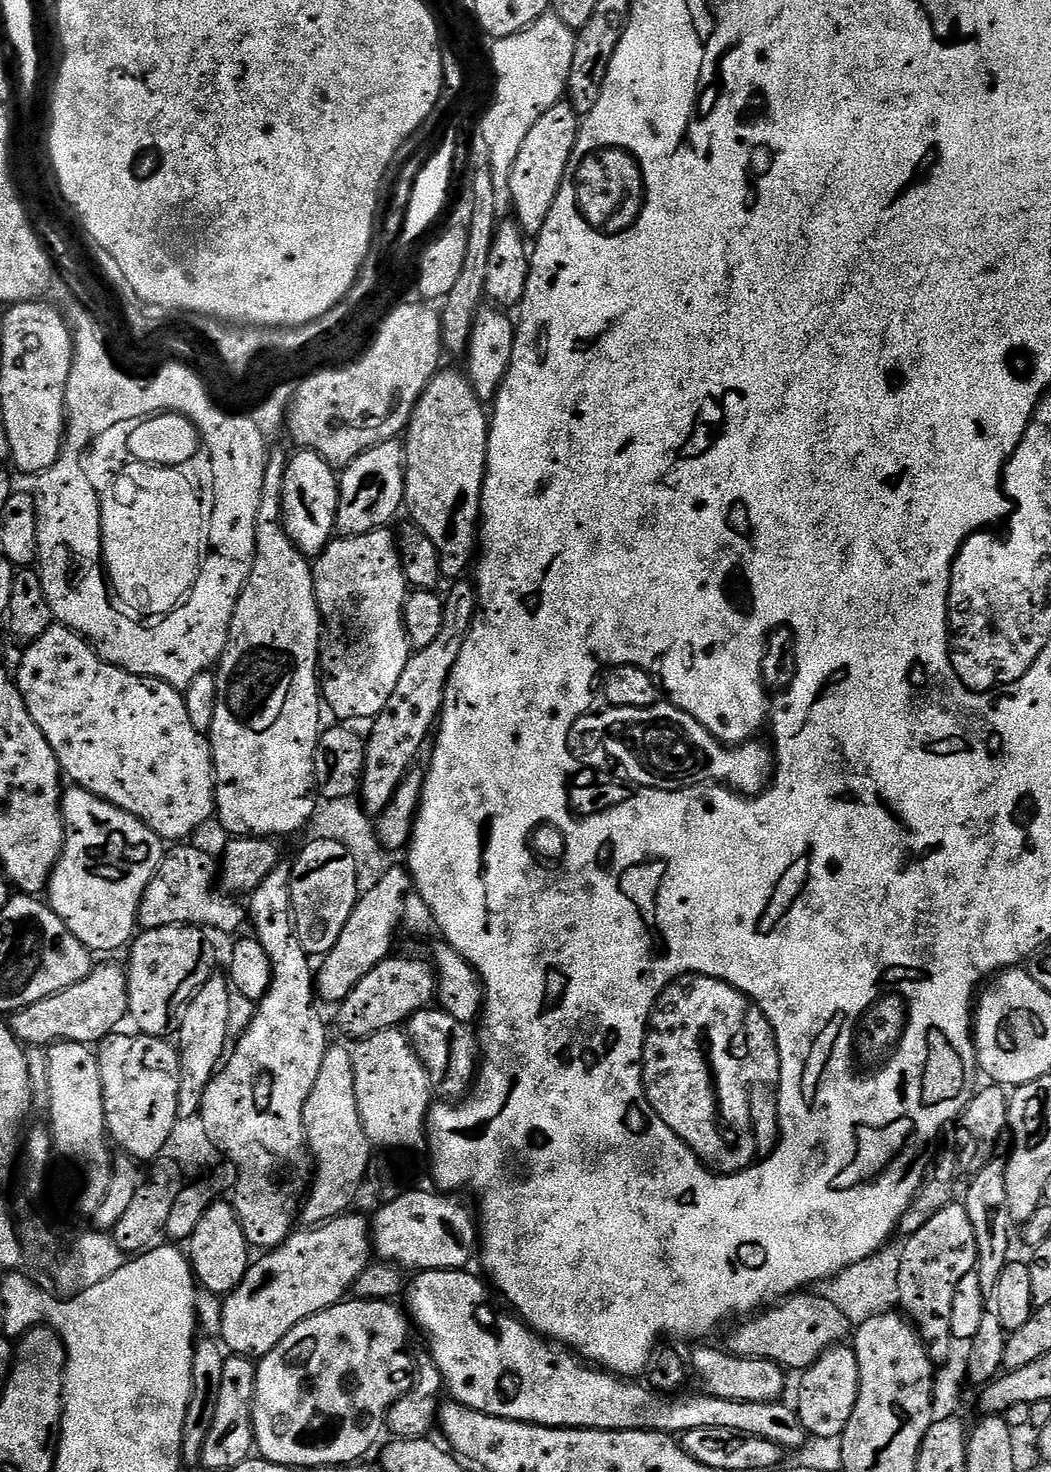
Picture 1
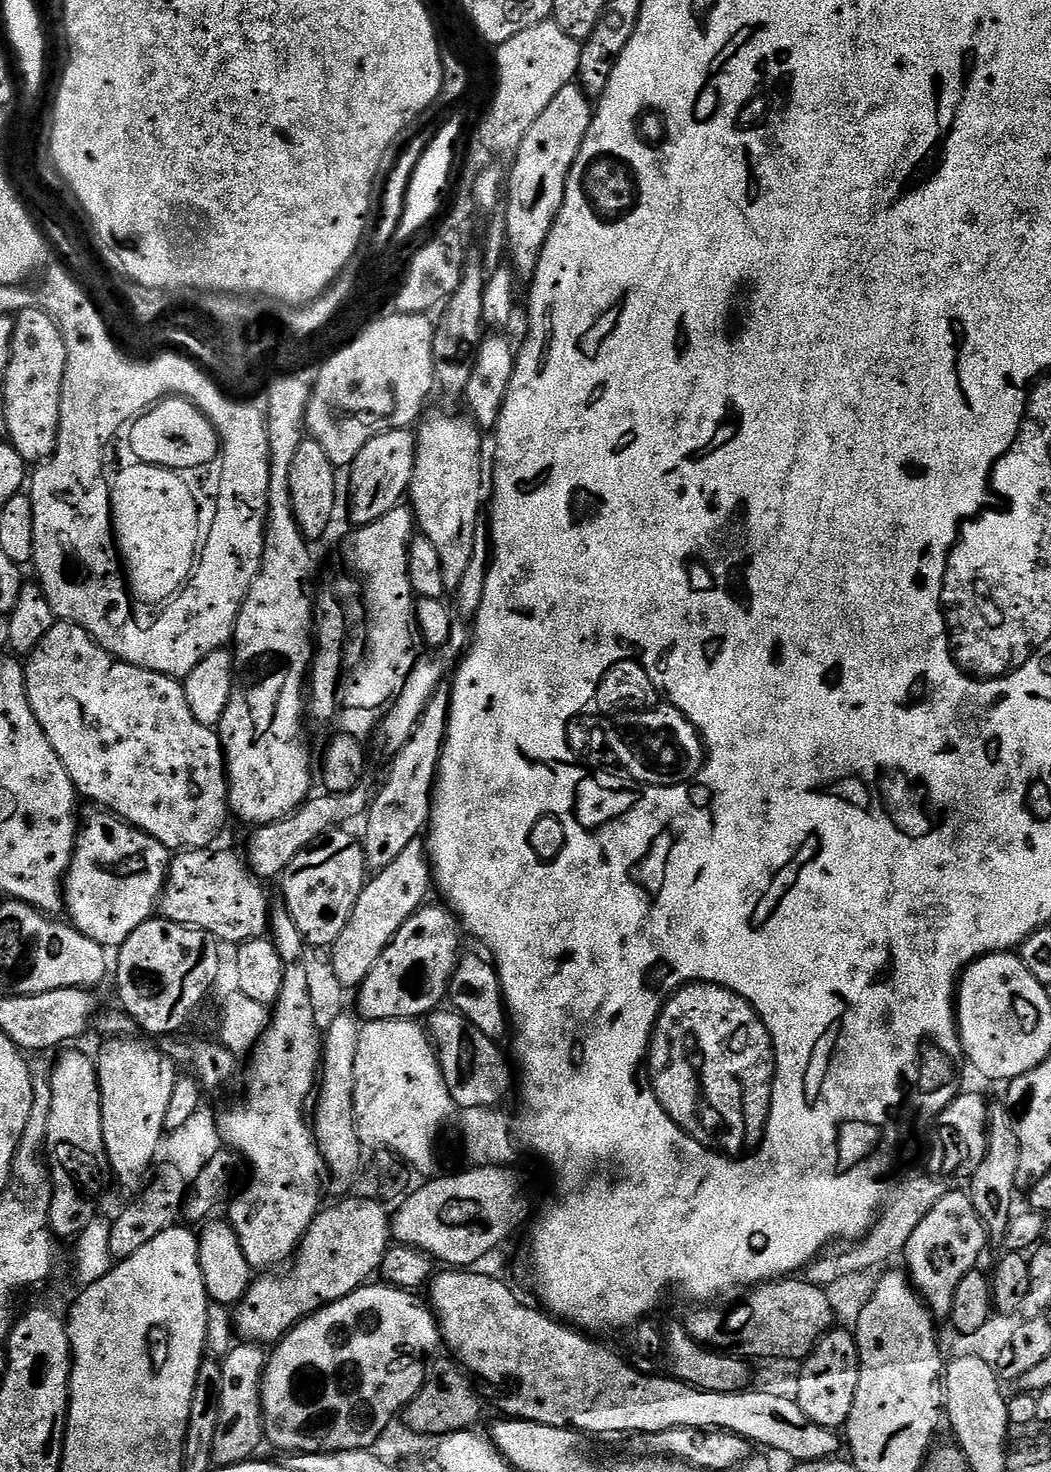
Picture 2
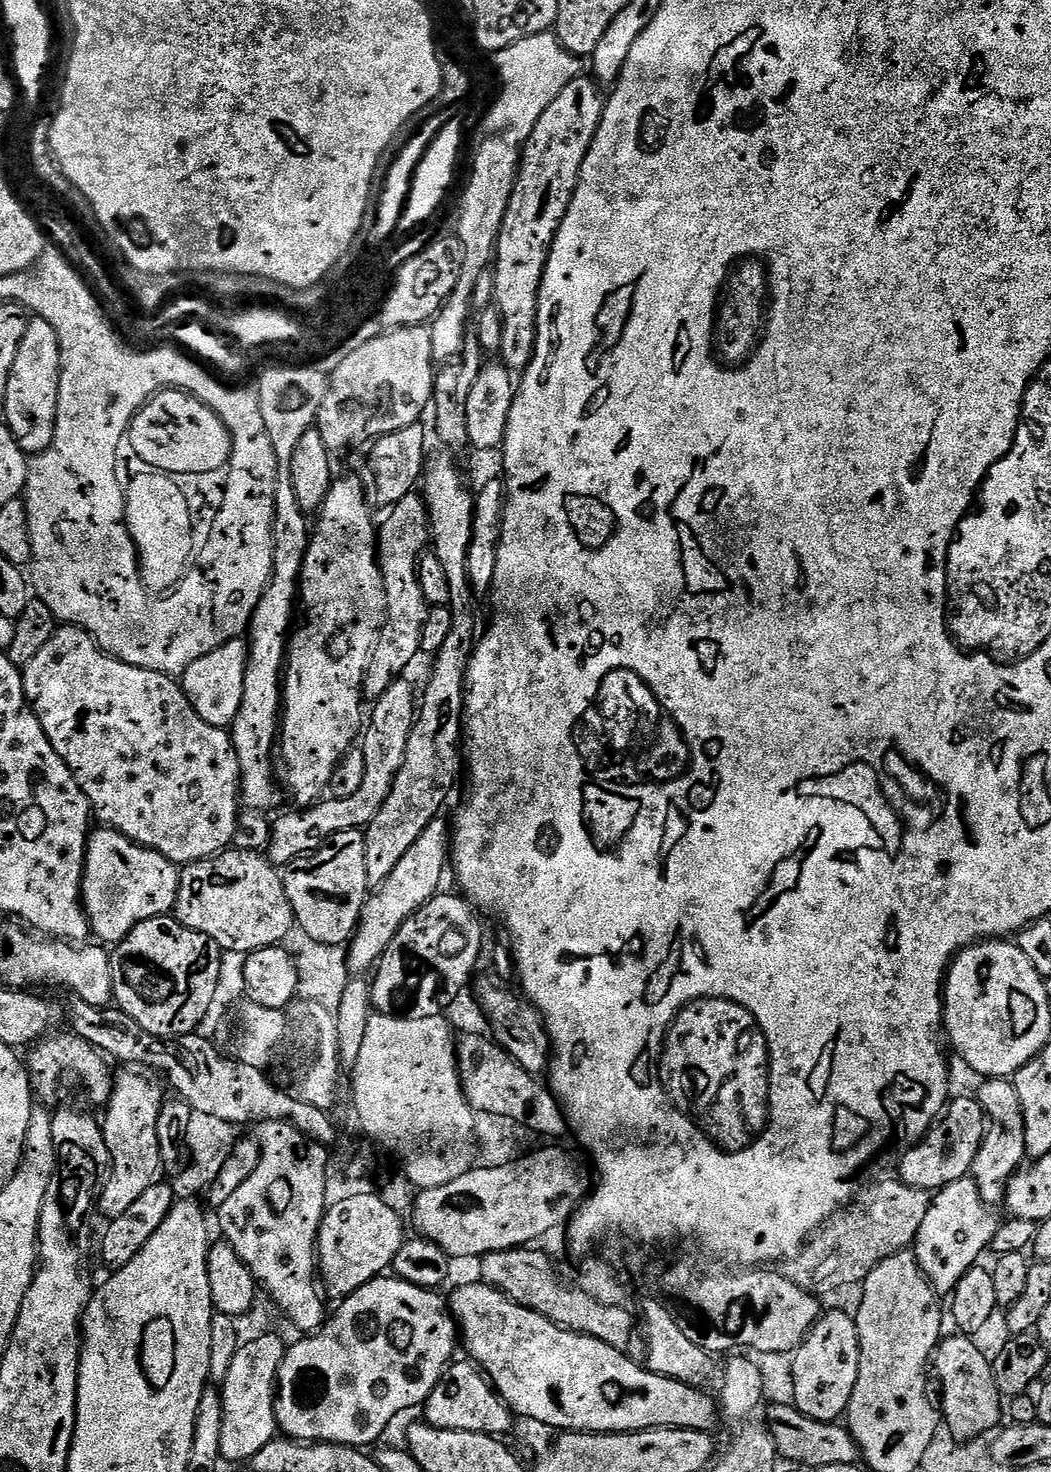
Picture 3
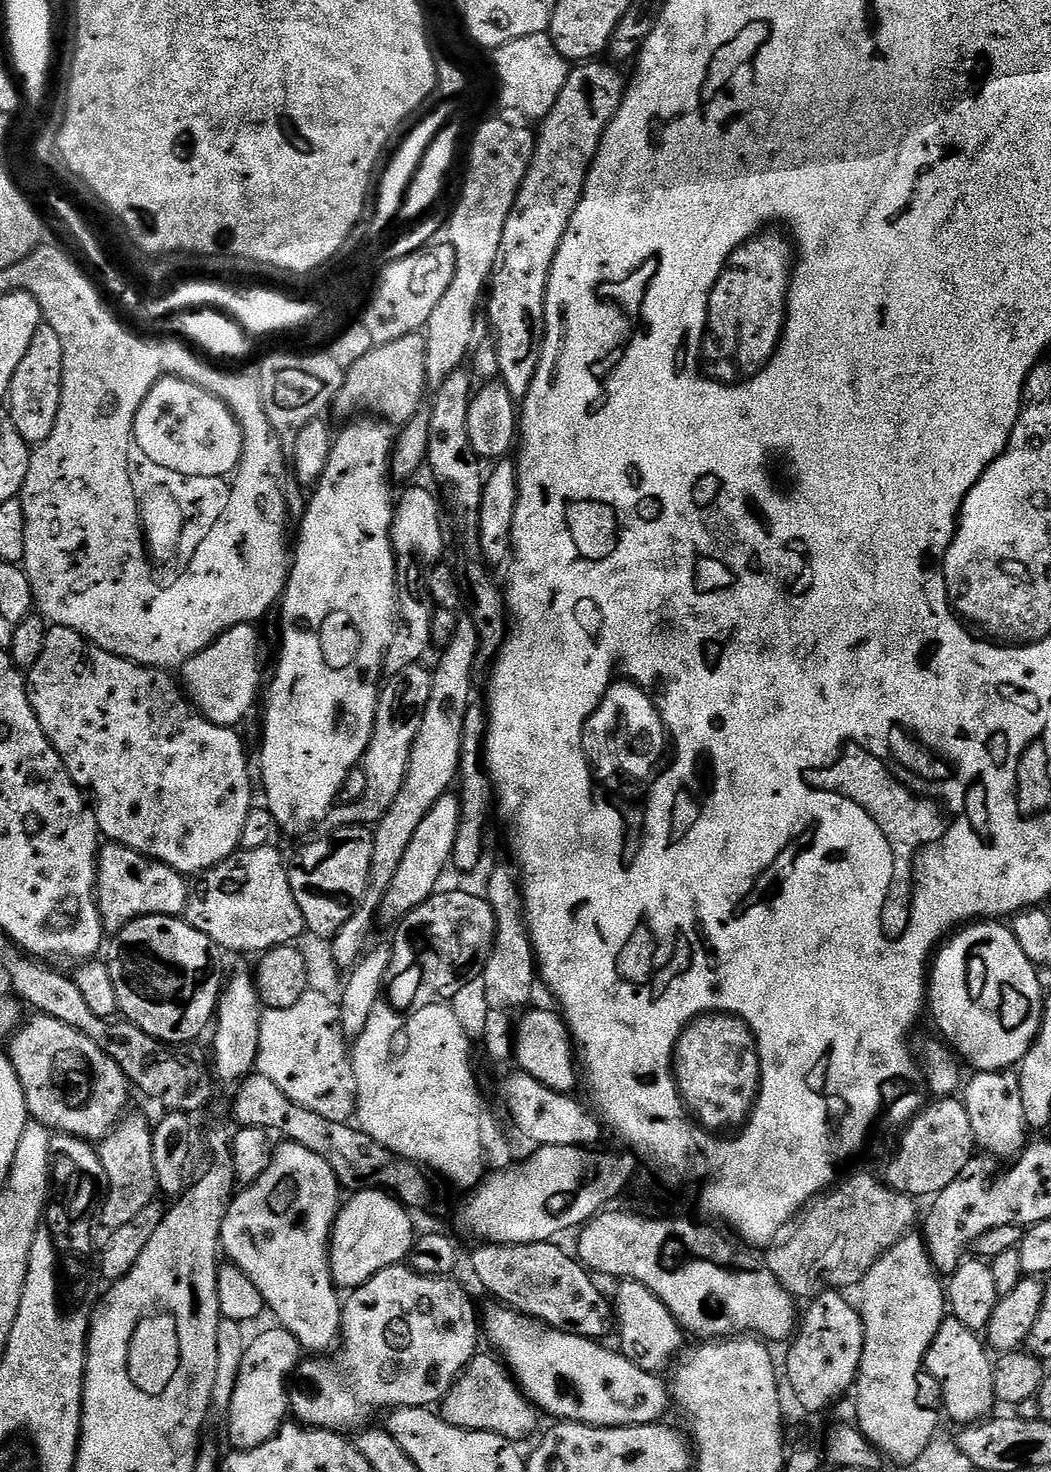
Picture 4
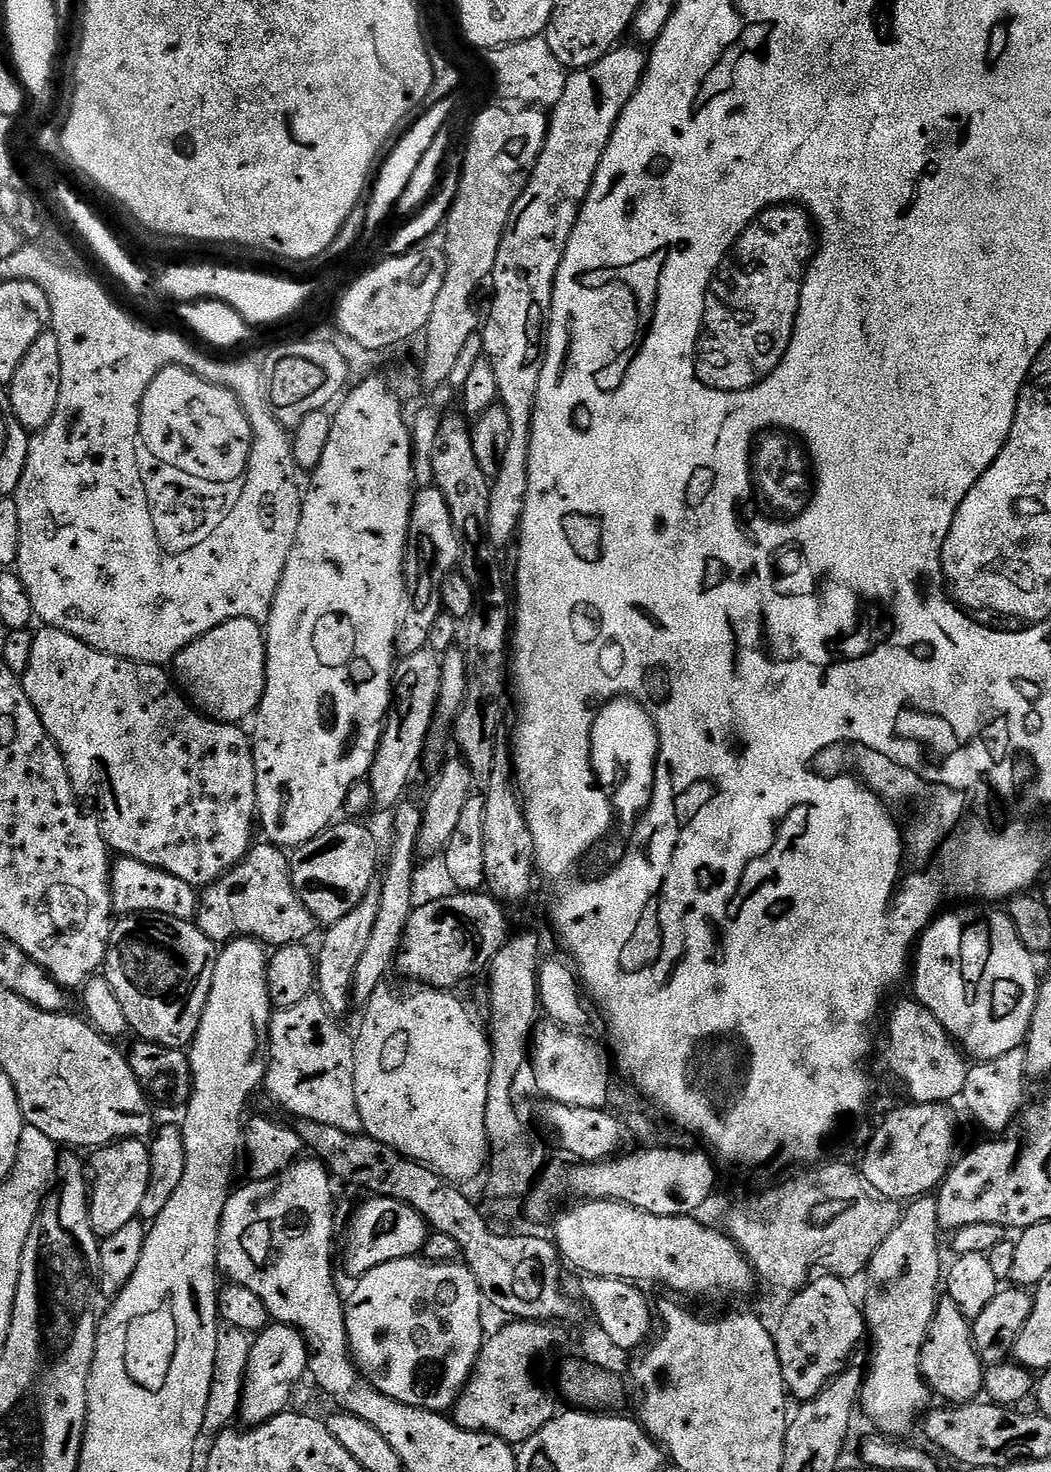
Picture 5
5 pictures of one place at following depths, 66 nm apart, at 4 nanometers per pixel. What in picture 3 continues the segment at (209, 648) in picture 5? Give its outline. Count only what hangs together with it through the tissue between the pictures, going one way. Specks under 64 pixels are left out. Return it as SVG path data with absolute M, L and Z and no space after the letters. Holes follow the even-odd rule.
M237 638L218 646L218 650L210 650L210 654L202 654L185 670L182 687L190 706L202 718L202 722L210 722L210 726L228 728L236 716L236 708L240 704L240 695L244 685L244 664L248 661L248 646L243 639Z

